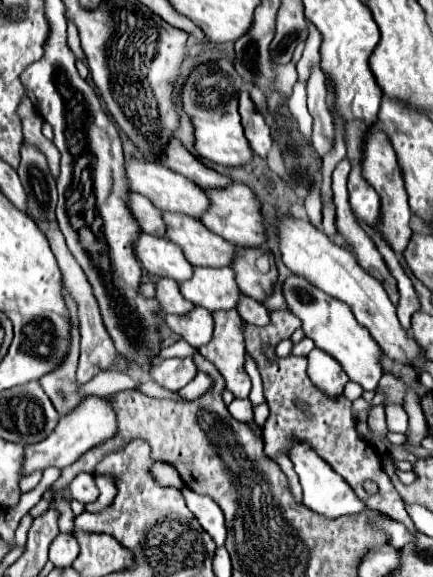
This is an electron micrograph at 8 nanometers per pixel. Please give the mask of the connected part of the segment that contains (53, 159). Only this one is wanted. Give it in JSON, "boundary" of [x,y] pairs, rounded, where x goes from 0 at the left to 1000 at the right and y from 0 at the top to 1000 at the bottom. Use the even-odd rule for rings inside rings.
{"boundary":[[[53,172],[53,179],[44,182],[44,199],[53,206],[53,234],[58,234],[58,244],[67,251],[81,251],[109,272],[109,286],[118,293],[118,303],[122,307],[136,307],[136,262],[122,251],[122,244],[113,244],[95,231],[99,203],[90,203],[90,192],[81,189],[81,182],[72,182],[67,172]]]}

